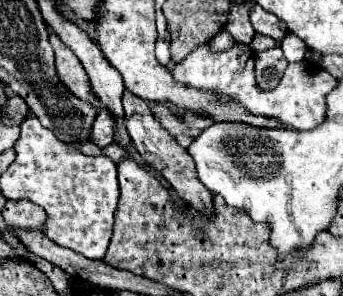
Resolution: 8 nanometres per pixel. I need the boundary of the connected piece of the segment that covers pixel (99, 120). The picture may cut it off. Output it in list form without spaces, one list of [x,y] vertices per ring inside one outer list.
[[[101,108],[93,126],[91,126],[91,142],[97,144],[99,148],[105,148],[109,146],[113,140],[111,140],[111,114]]]

